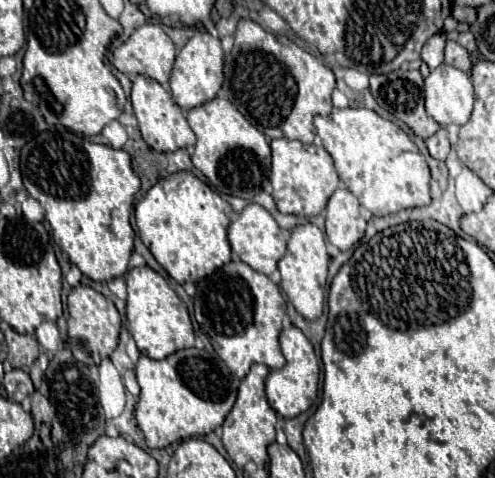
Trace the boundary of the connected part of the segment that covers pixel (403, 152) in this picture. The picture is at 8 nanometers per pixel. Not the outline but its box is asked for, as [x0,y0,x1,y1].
[314,108,430,216]

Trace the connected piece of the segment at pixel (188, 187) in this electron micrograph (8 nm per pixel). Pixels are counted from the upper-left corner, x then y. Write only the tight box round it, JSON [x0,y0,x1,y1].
[136,172,232,284]

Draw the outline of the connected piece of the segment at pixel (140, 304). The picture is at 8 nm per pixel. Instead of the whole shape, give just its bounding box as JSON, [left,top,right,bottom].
[126,266,196,360]

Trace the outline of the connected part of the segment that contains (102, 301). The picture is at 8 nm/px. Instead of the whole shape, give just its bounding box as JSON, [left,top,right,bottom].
[68,286,122,364]

